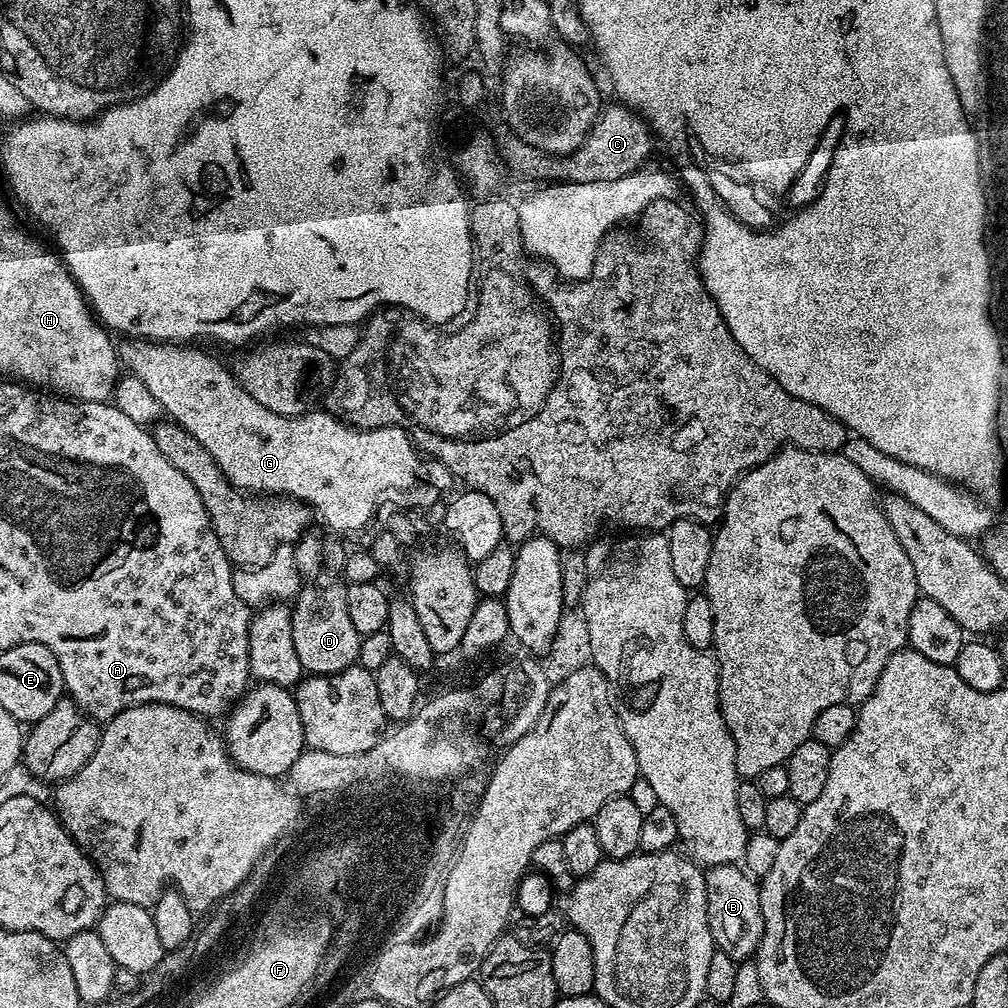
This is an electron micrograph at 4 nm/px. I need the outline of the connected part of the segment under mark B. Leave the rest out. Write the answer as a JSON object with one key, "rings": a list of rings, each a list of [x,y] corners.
{"rings":[[[739,863],[713,864],[706,879],[710,934],[717,949],[737,962],[744,962],[755,957],[756,948],[760,945],[760,939],[764,933],[760,889],[757,881]]]}

